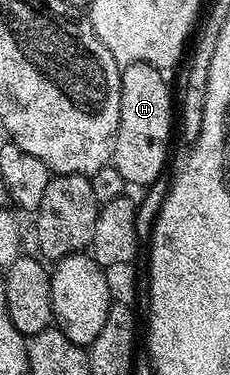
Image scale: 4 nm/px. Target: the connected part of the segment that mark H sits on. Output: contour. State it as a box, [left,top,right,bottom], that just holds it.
[111,63,173,188]

